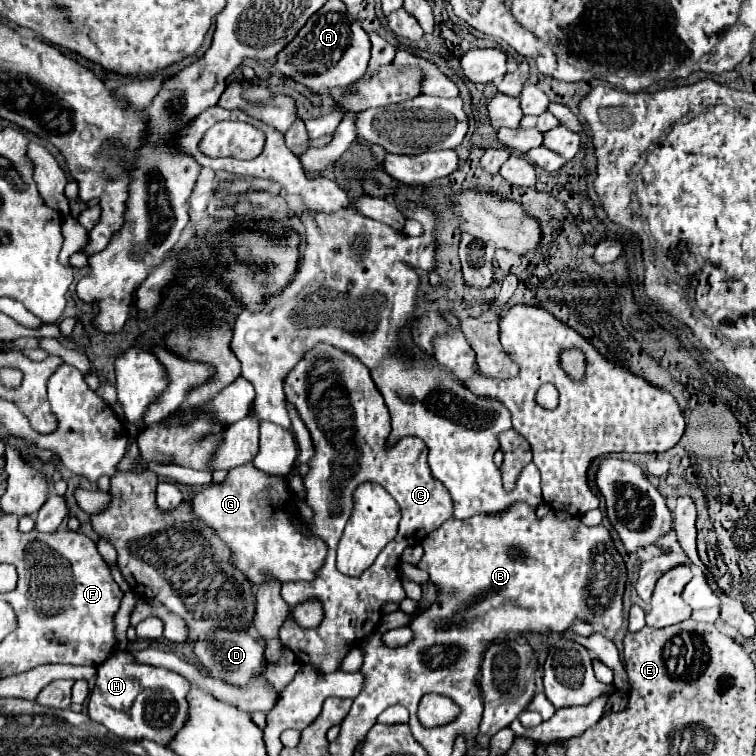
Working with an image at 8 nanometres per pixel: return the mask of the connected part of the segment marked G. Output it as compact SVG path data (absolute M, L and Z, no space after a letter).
M244 463L228 471L224 483L210 483L192 497L192 517L198 523L214 529L214 533L226 543L232 553L232 567L236 567L252 583L254 589L260 587L264 581L312 581L318 577L318 571L326 561L328 545L318 535L294 525L294 513L288 505L290 499L292 491L284 475L268 475L254 467L254 463Z

